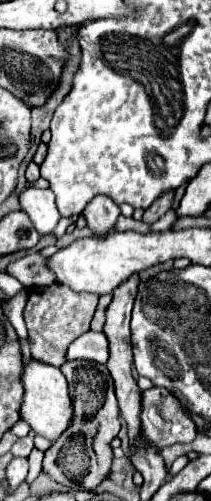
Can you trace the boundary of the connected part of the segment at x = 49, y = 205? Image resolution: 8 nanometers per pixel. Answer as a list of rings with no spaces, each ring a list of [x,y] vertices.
[[[26,187],[20,197],[20,207],[22,211],[32,219],[32,225],[40,235],[52,233],[60,213],[56,209],[56,201],[50,189],[36,189],[36,187]]]

